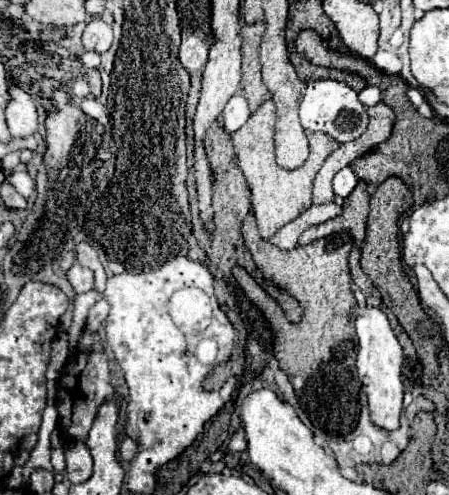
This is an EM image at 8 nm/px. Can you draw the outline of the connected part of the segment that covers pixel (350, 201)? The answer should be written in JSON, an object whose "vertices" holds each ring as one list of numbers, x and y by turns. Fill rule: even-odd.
{"vertices":[[358,181,358,185,354,187,354,191,344,199,344,213,336,219,330,219,326,223,314,225,310,229,306,229,298,243,300,245,308,245,314,239,326,237,330,233,338,233,338,231,348,231,354,239,354,245,360,249,362,241,364,241,364,233,366,233,366,217,368,217,368,193,366,193,366,183]]}

